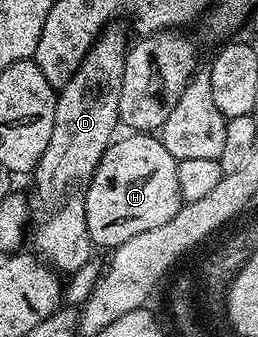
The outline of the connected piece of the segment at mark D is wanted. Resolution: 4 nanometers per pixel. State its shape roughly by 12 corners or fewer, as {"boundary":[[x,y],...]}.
{"boundary":[[103,29],[57,90],[33,248],[66,275],[92,256],[86,187],[120,129],[126,33]]}

